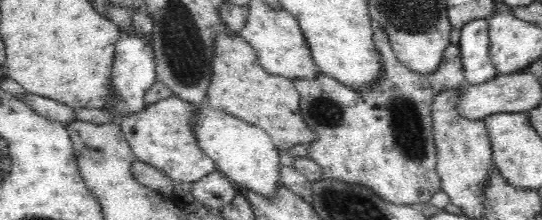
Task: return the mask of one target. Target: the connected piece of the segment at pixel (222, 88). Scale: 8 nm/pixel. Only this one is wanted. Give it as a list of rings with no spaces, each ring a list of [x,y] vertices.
[[[216,33],[213,37],[213,52],[211,64],[211,80],[207,90],[207,103],[215,108],[229,112],[253,126],[263,129],[272,139],[279,151],[288,150],[294,146],[307,144],[315,140],[311,127],[307,126],[300,114],[300,94],[294,85],[293,79],[284,76],[275,76],[267,72],[256,58],[256,52],[238,33]]]

